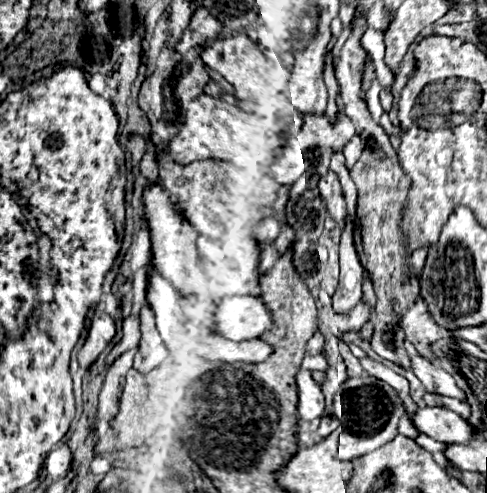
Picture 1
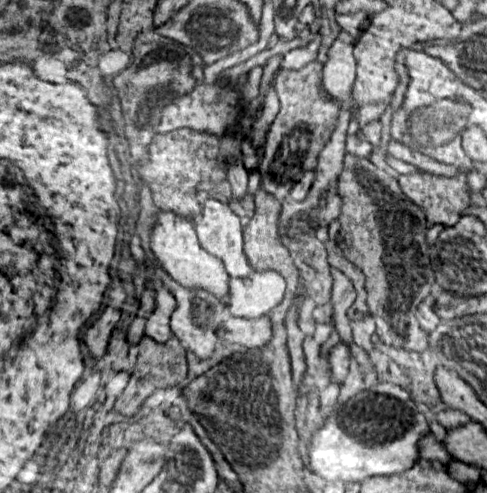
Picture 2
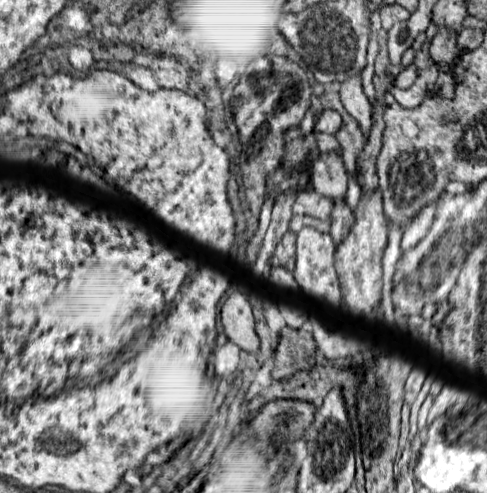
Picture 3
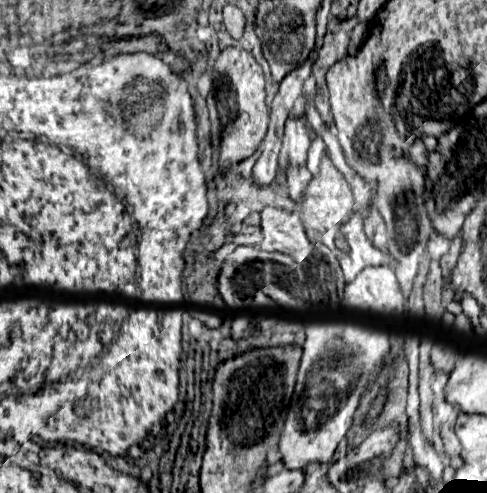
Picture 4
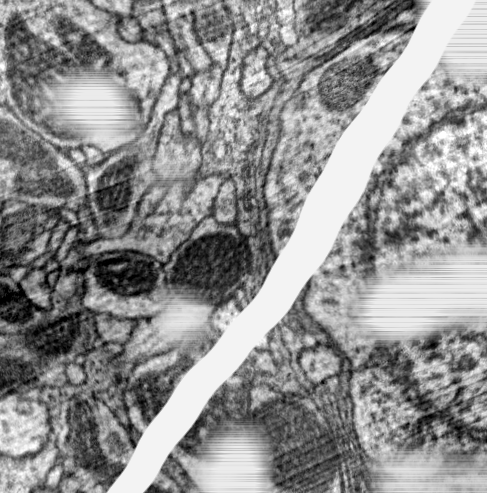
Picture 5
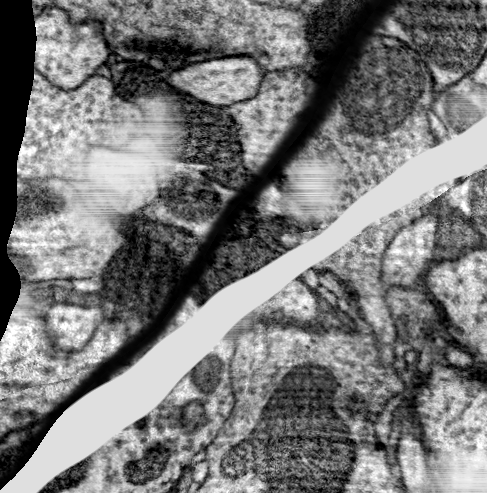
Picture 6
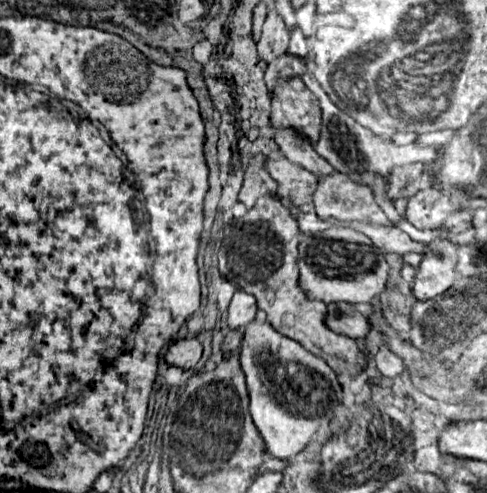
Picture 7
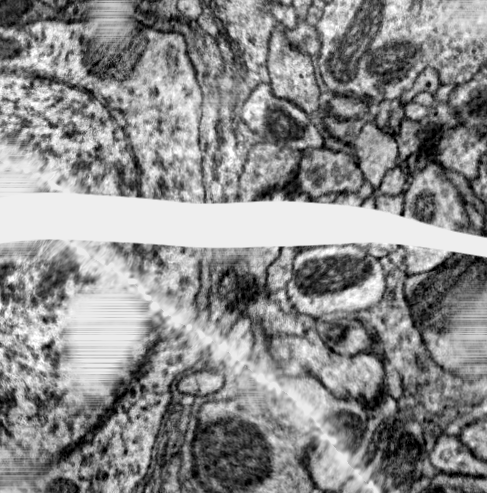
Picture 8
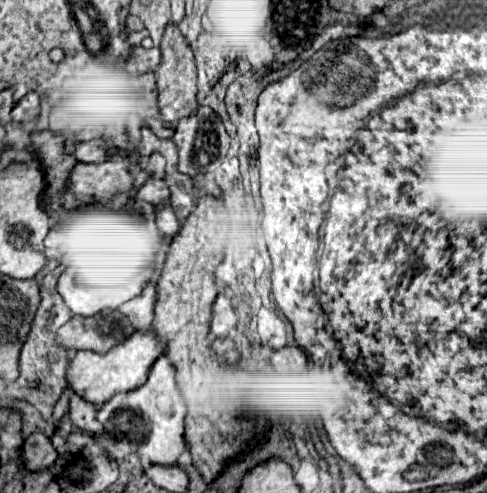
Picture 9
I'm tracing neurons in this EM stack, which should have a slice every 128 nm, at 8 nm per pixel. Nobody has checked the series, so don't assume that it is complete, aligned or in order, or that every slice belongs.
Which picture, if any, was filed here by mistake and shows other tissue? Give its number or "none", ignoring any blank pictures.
6

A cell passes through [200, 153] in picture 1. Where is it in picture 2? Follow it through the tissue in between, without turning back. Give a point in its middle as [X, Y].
[217, 109]

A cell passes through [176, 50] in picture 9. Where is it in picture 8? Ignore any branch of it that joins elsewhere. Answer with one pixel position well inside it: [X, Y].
[294, 80]

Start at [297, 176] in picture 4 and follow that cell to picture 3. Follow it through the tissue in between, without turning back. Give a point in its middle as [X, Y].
[341, 217]

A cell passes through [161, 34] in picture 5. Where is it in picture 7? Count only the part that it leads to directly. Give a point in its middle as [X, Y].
[328, 2]

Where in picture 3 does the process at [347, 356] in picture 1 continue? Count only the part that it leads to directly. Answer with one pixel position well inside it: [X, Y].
[443, 403]

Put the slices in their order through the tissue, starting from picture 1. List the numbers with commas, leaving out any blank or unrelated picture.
1, 2, 3, 4, 5, 7, 8, 9

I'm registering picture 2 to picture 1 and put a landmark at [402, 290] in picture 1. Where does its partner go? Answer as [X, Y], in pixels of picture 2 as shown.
[406, 284]

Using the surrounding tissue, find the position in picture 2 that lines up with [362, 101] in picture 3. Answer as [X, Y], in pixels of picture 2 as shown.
[253, 71]

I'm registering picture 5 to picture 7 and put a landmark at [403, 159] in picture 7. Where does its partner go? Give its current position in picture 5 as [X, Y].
[79, 166]

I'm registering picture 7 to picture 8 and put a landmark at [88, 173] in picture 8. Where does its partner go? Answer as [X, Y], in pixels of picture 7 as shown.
[90, 201]

